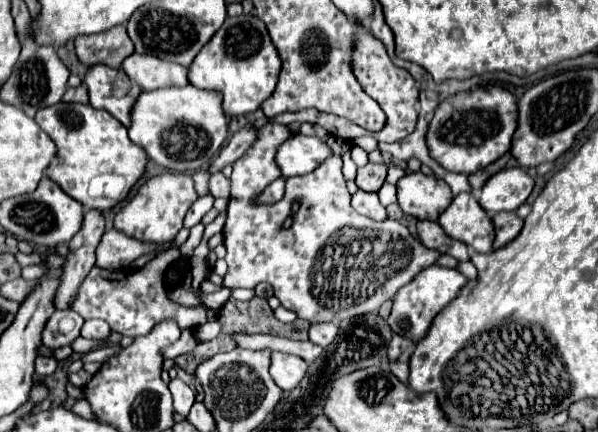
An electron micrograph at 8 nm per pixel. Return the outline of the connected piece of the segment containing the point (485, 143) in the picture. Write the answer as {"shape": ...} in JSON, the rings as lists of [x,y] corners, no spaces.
{"shape":[[[479,87],[473,91],[455,93],[439,103],[427,131],[429,155],[447,171],[471,175],[489,163],[503,157],[511,147],[511,137],[517,127],[517,99],[497,87]]]}

